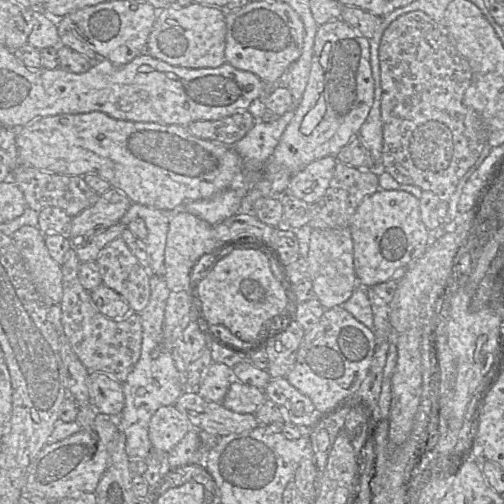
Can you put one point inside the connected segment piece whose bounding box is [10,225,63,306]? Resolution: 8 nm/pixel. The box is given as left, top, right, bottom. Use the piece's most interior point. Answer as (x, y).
(46, 273)

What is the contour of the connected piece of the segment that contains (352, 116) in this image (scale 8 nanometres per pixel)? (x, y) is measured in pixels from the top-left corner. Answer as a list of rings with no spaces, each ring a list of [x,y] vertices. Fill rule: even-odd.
[[[342,19],[320,25],[314,40],[312,65],[302,100],[295,108],[294,116],[285,128],[277,147],[259,169],[261,178],[243,197],[240,212],[252,212],[254,203],[262,197],[280,197],[285,194],[290,178],[309,163],[326,156],[336,156],[342,147],[358,135],[373,101],[374,80],[370,64],[369,40]]]

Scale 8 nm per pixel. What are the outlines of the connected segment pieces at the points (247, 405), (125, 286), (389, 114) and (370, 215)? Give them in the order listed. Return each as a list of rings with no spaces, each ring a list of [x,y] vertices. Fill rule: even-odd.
[[[234,380],[228,388],[222,405],[236,413],[255,414],[265,400],[263,389]]]
[[[121,237],[108,243],[95,260],[102,278],[102,284],[114,290],[129,305],[132,312],[141,312],[145,309],[150,298],[150,272],[142,265],[130,251]]]
[[[422,11],[402,15],[386,28],[379,44],[378,58],[382,87],[381,169],[400,184],[417,186],[448,202],[461,178],[474,165],[487,143],[484,121],[477,112],[467,108],[462,102],[471,83],[471,68],[456,50],[446,28]]]
[[[378,189],[364,198],[348,228],[353,242],[354,270],[362,287],[397,277],[430,243],[430,231],[421,220],[419,199],[402,190]]]

